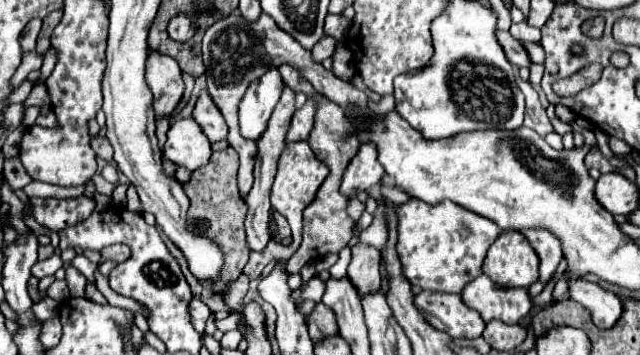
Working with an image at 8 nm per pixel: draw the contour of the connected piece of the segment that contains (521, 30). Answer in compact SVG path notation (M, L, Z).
M518 23L510 27L512 35L516 35L520 41L540 41L540 29L530 27L528 23Z

